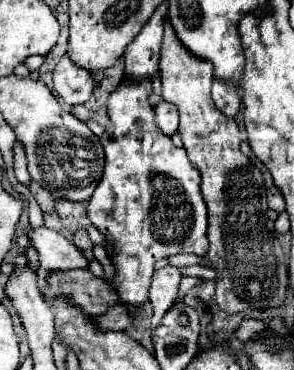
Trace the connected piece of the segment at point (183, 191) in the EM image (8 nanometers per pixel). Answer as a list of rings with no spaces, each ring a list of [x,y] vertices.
[[[123,79],[107,101],[107,115],[111,119],[111,125],[99,137],[105,149],[105,171],[97,189],[89,199],[87,215],[107,241],[107,253],[115,265],[115,277],[111,287],[115,289],[121,303],[139,309],[149,301],[149,285],[155,271],[155,263],[159,259],[179,253],[203,255],[209,249],[209,241],[207,241],[207,207],[199,187],[201,173],[189,161],[185,149],[175,147],[171,137],[167,137],[155,125],[155,111],[149,101],[149,95],[153,93],[151,81],[139,81],[139,85],[131,83],[135,81]]]

